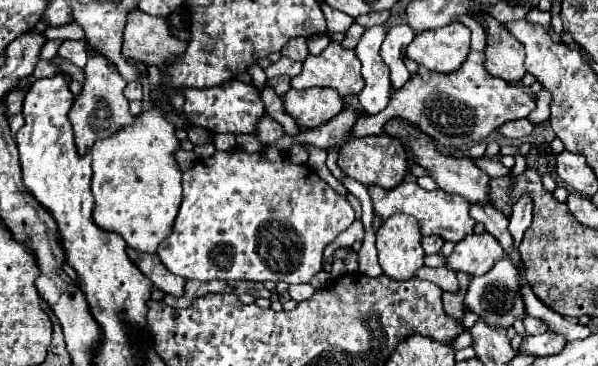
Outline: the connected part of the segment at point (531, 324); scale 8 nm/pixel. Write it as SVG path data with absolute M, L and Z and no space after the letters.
M526 316L526 318L524 318L524 326L526 326L526 332L528 332L528 334L542 334L542 332L548 330L542 320L532 318L532 316Z

